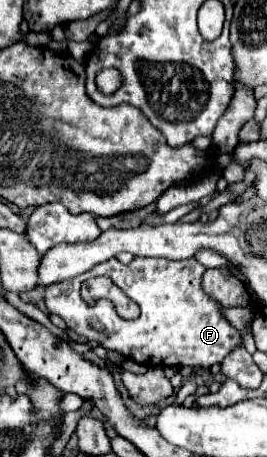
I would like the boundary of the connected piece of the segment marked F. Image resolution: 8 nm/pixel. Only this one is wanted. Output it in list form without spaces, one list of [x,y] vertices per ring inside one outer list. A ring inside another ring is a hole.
[[[116,258],[94,266],[92,270],[46,288],[46,308],[58,314],[68,328],[88,342],[96,342],[104,350],[118,352],[138,364],[146,366],[204,366],[210,368],[224,360],[224,356],[242,344],[240,334],[232,328],[220,314],[220,304],[202,292],[200,280],[204,266],[194,258],[184,262],[174,262],[166,258],[134,258],[128,266]],[[92,276],[110,276],[112,282],[140,306],[140,316],[136,320],[122,320],[108,300],[100,300],[88,306],[80,298],[80,284]]]

